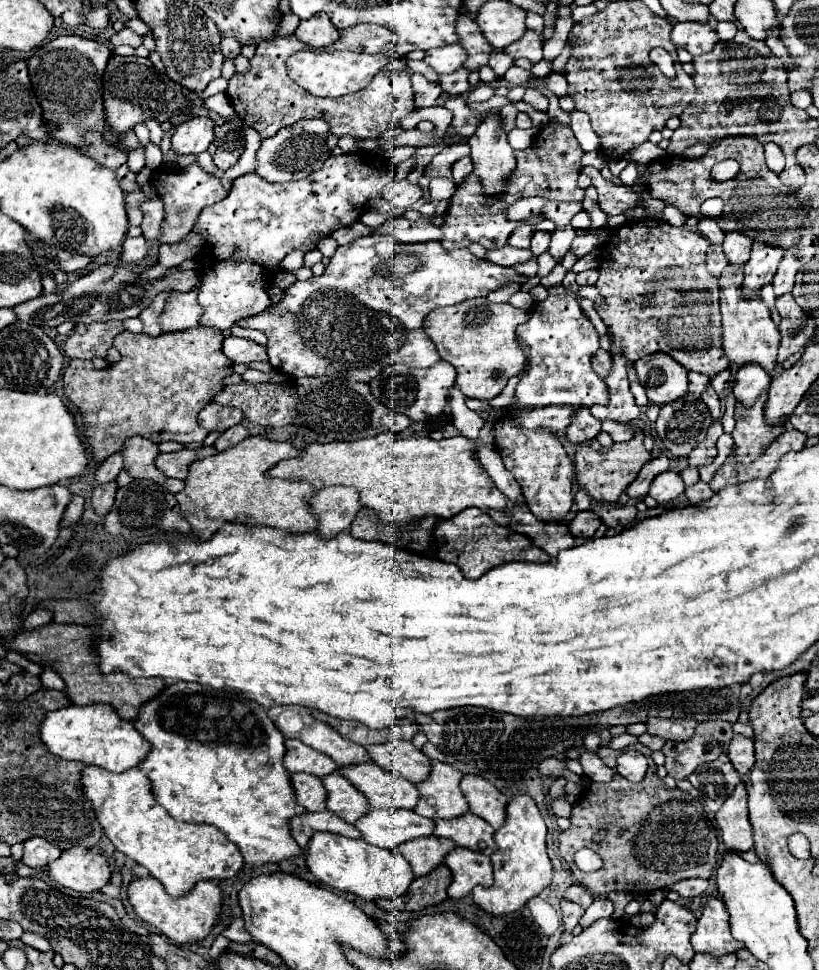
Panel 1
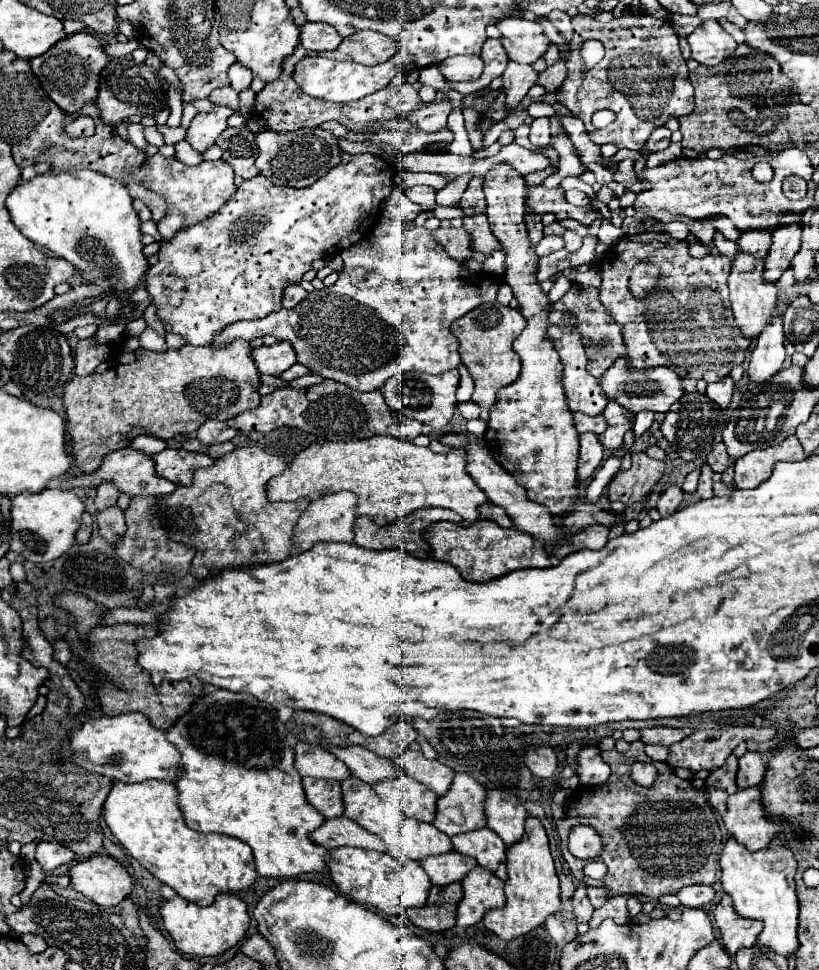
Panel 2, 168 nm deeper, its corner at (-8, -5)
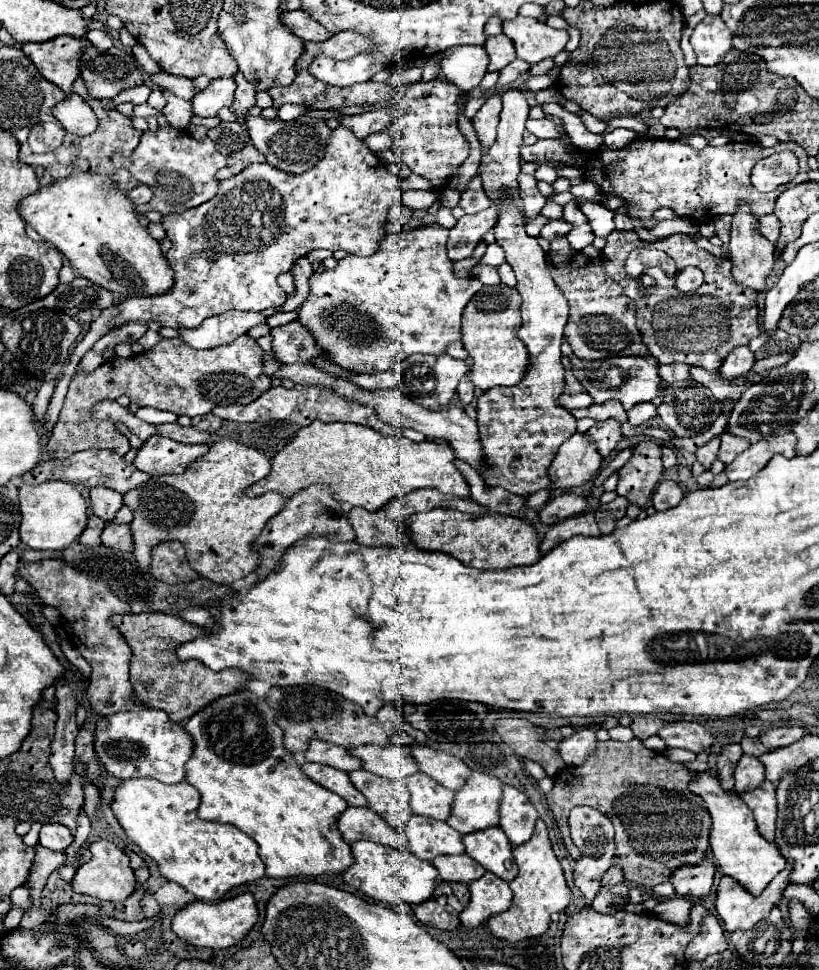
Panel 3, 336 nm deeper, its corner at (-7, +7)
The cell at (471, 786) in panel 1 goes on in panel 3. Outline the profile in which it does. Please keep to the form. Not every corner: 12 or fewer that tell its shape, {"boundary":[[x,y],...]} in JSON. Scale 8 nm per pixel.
{"boundary":[[503,785],[499,827],[513,845],[529,841],[539,819],[525,793]]}

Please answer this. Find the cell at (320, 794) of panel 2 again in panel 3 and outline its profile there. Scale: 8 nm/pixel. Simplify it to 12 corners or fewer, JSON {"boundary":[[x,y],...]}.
{"boundary":[[303,763],[311,781],[337,793],[347,805],[365,805],[365,797],[353,787],[345,771]]}

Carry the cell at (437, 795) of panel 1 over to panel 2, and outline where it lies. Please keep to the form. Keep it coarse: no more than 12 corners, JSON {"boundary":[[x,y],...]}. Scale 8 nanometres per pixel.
{"boundary":[[456,773],[434,827],[448,837],[486,827],[486,787]]}

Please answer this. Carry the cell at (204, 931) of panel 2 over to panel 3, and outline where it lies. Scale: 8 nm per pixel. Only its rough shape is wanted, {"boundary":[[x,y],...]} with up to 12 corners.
{"boundary":[[251,893],[191,901],[171,921],[197,947],[237,945],[259,913]]}

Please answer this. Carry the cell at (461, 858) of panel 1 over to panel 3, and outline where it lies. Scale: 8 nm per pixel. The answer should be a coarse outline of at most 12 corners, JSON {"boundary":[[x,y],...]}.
{"boundary":[[485,873],[469,885],[471,901],[459,913],[477,927],[509,909],[509,883]]}

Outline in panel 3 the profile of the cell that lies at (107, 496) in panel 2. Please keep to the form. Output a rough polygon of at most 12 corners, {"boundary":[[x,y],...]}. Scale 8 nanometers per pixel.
{"boundary":[[107,487],[91,489],[91,509],[111,521],[121,505],[121,493]]}

